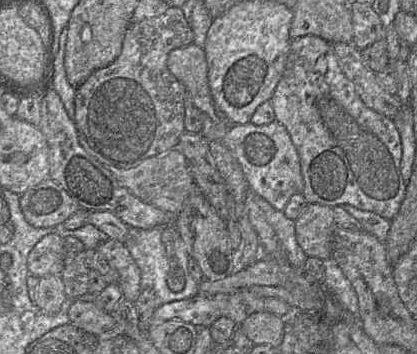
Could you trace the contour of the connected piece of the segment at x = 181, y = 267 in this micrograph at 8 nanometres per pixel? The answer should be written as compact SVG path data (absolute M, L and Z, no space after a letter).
M158 225L151 229L130 227L125 245L141 271L141 290L143 288L154 290L157 307L198 294L200 280L195 279L188 270L189 254L174 225Z

